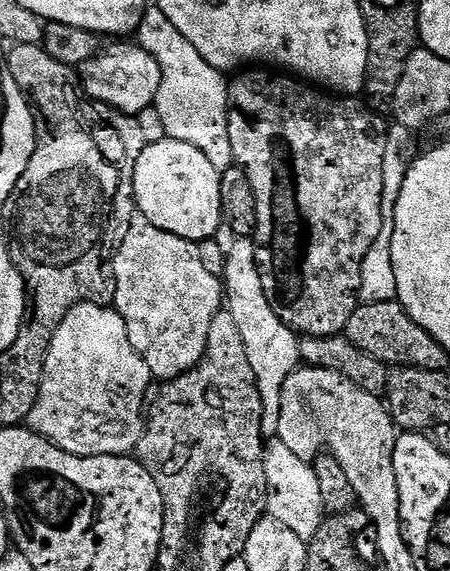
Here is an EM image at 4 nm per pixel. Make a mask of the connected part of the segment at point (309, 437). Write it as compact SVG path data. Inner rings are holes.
M300 367L294 369L285 381L281 395L278 440L293 451L301 460L314 462L328 445L330 452L343 455L346 449L359 449L368 441L375 450L363 453L359 469L375 477L379 469L392 464L397 436L397 426L391 419L388 406L378 396L353 383L345 375L322 367Z

